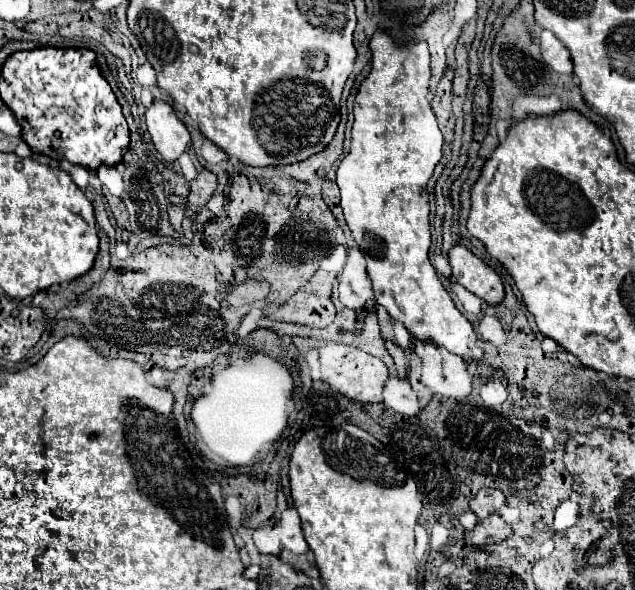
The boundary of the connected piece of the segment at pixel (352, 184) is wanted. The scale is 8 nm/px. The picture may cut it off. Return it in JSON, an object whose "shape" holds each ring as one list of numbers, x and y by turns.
{"shape":[[380,28,370,40,370,50,374,56,372,70,354,100,350,152,342,158,336,176,346,224,364,252,376,302,388,310,392,320,402,322,414,338,432,340,464,360,482,358,484,350,474,326,456,308,428,260,430,208,426,184,444,144,428,102,428,44,424,40,396,44,390,32]]}

